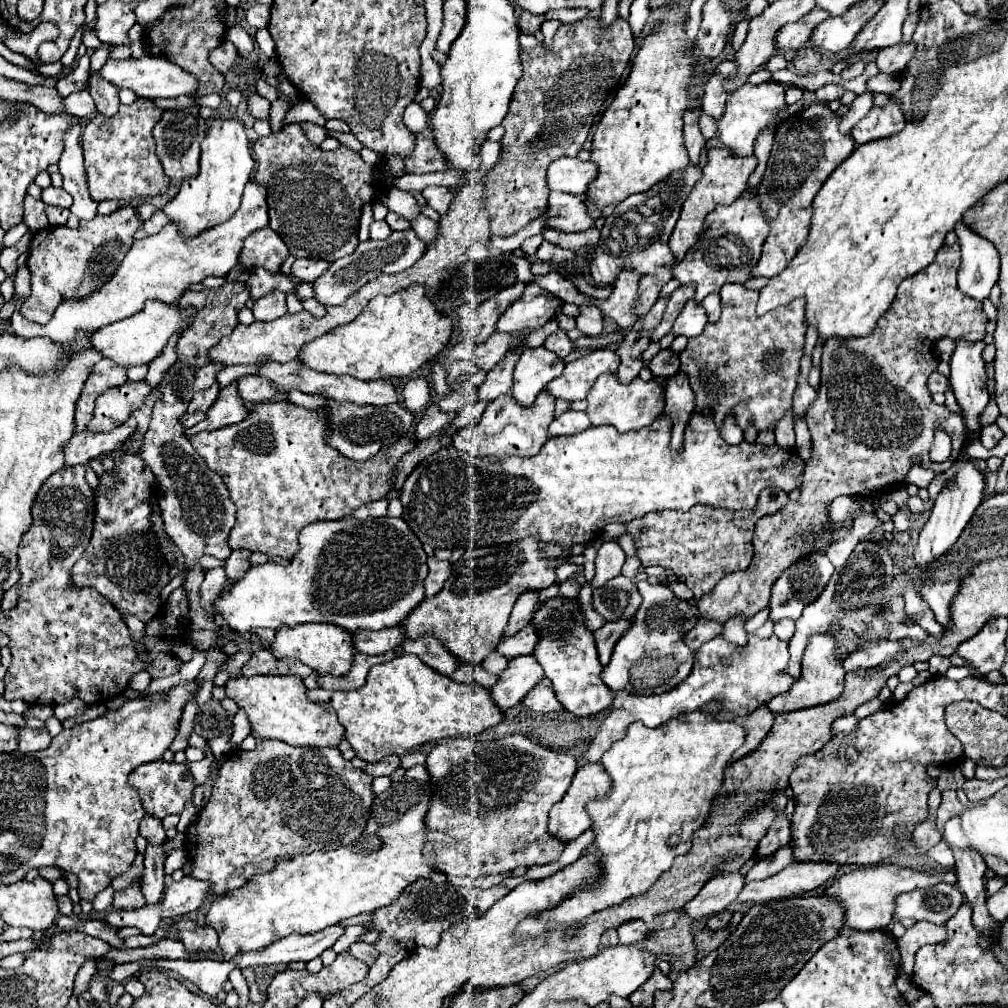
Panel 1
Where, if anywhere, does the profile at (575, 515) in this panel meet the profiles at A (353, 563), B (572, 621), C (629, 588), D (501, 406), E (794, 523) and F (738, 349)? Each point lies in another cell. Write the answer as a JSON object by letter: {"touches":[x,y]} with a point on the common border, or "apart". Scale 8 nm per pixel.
{"A":{"touches":[412,530]},"B":"apart","C":"apart","D":{"touches":[515,454]},"E":{"touches":[801,475]},"F":{"touches":[712,413]}}

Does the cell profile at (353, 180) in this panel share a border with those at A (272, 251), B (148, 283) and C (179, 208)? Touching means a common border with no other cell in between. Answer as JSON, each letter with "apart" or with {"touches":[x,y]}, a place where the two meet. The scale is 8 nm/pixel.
{"A":{"touches":[280,237]},"B":{"touches":[265,198]},"C":{"touches":[253,160]}}

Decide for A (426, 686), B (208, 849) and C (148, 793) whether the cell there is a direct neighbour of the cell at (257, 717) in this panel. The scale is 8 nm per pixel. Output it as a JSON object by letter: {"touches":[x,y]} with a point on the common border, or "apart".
{"A":{"touches":[330,707]},"B":{"touches":[295,745]},"C":"apart"}

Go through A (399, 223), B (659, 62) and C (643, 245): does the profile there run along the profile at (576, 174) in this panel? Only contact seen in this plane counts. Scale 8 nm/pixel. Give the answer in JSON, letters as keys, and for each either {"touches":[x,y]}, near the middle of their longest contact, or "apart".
{"A":"apart","B":{"touches":[594,176]},"C":"apart"}

